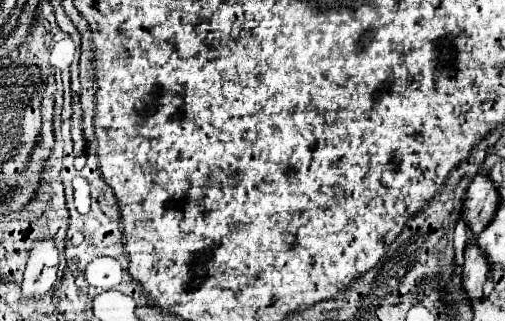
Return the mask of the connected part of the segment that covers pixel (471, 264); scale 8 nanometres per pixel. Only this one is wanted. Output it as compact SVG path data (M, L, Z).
M473 241L465 249L465 263L463 263L463 289L467 293L467 301L473 305L475 301L483 299L483 283L489 275L487 257L481 253L477 243Z

